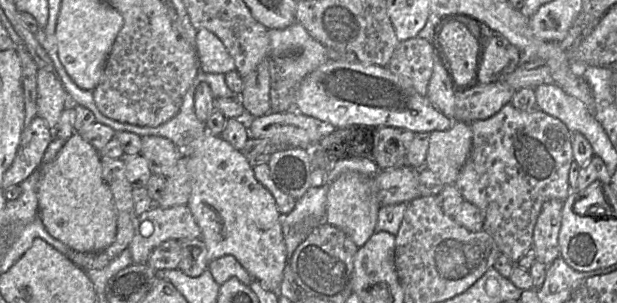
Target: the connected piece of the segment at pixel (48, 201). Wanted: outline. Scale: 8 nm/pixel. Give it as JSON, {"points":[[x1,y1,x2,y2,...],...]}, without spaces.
{"points":[[74,133,56,158,39,167,38,217,48,233,79,252,99,252,115,240,117,210,112,192,102,175,99,152,79,133]]}

